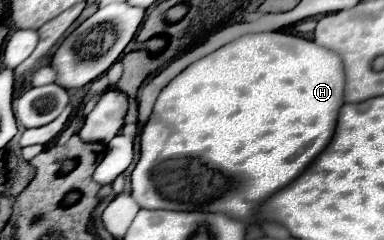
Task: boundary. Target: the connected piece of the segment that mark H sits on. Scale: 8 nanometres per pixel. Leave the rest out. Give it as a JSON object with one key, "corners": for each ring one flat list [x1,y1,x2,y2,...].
{"corners":[[260,32,260,34,246,34,236,38,234,42,218,48,216,52,200,58,198,62,190,64,184,72,180,72,158,96,152,116,148,118,146,126,142,128,140,136,140,160,132,170,132,198,138,202,140,208,146,210,178,210,178,212,220,212,228,214,228,218,250,222,256,218,260,204,270,198,272,194,286,188,320,152,326,148,328,140,332,140,332,132,336,128,336,118,340,108,344,106,344,66,336,52,318,46,300,36,282,34,282,32]]}

